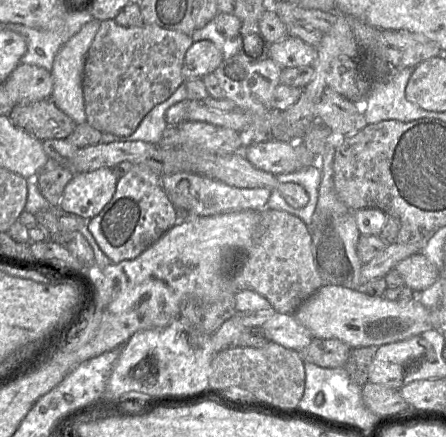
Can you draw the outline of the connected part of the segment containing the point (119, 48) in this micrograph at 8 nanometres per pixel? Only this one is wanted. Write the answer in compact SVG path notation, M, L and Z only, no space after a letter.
M114 19L101 21L86 56L83 73L83 96L86 122L101 133L130 136L143 118L158 104L170 98L185 82L182 75L184 58L193 44L191 36L155 24L121 27Z

